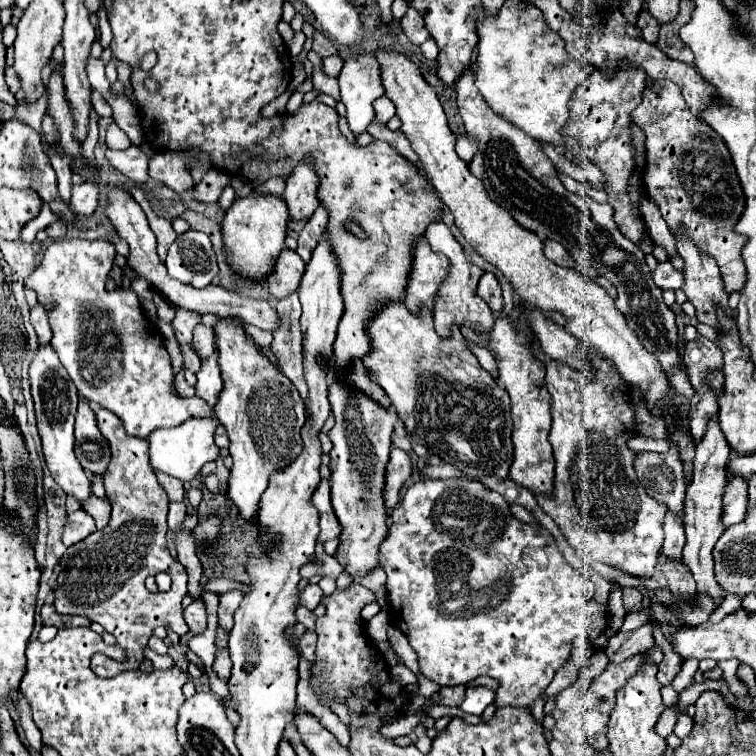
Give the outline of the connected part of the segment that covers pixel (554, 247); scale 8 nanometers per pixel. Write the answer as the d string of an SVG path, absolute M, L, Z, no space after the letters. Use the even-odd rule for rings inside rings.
M545 240L545 248L543 250L545 250L545 256L557 266L565 266L565 268L577 268L579 266L573 260L573 256L561 244L557 244L555 240Z

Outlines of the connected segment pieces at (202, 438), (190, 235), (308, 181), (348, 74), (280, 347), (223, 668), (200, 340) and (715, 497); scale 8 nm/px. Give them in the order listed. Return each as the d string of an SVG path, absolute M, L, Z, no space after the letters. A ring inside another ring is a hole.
M205 416L205 418L185 420L183 424L171 430L153 432L151 434L151 466L183 482L193 480L207 462L217 460L219 456L219 448L215 446L217 426L219 426L219 420L215 416Z
M189 230L181 234L169 248L165 266L169 276L191 284L193 288L205 288L217 276L217 256L211 248L211 240L205 232Z
M301 162L293 170L287 180L283 200L289 208L289 218L295 222L307 220L317 210L317 174L311 162Z
M355 54L345 60L339 74L341 98L347 108L347 122L353 134L365 132L375 110L373 102L383 96L381 68L373 54Z
M297 292L289 294L285 300L277 300L275 304L281 324L273 332L271 352L277 358L281 372L297 386L301 398L307 402L307 384L303 378L302 340L303 335L299 326L301 304Z
M227 644L223 648L217 648L215 652L215 662L213 662L213 672L227 682L227 678L231 676L231 660L229 660L229 654L227 654Z
M195 326L193 332L193 348L197 350L201 360L207 360L209 356L213 356L215 352L215 336L213 336L213 328L211 326Z
M717 414L709 416L707 430L703 438L697 444L697 454L693 462L693 482L687 486L685 492L685 504L683 504L683 524L685 524L685 546L681 560L685 566L693 572L693 578L697 580L697 604L693 608L685 608L681 600L675 600L679 604L681 620L687 624L701 624L707 622L717 604L723 602L723 592L717 588L715 574L713 574L713 544L719 540L719 536L725 530L725 524L721 522L723 516L723 488L725 488L725 462L731 454L729 444L725 444L725 436L717 424Z

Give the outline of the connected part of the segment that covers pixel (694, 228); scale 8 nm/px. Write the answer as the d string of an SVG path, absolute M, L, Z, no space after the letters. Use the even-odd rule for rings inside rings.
M668 80L653 81L646 86L641 104L633 112L633 122L647 136L647 166L643 176L647 194L655 200L671 230L683 224L699 250L717 260L725 292L741 292L745 286L741 250L747 244L747 236L737 234L735 224L745 210L745 194L725 142L709 124L687 110L680 88Z

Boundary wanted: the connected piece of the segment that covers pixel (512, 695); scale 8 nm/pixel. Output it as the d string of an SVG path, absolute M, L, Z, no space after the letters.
M423 478L419 482L415 482L405 496L401 498L399 506L391 512L391 526L387 530L387 536L383 540L383 544L379 546L379 564L387 574L387 594L389 594L389 618L391 618L391 626L399 628L409 644L413 646L413 650L419 656L419 670L433 680L439 686L457 686L457 684L465 684L469 680L475 680L481 674L487 674L491 678L499 680L499 690L497 690L497 708L503 706L525 706L531 708L533 702L545 692L545 688L551 684L555 672L565 664L565 660L571 654L571 646L575 640L575 630L573 630L573 620L571 620L571 610L587 604L593 600L595 594L595 586L589 578L581 576L577 570L573 570L563 554L559 552L553 534L541 526L541 524L525 524L521 520L517 520L511 510L509 510L509 502L489 490L487 486L483 486L477 480L469 480L469 478L447 478L447 480L433 480L433 478Z

